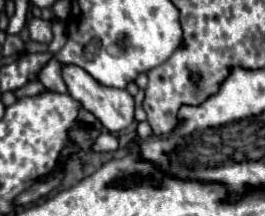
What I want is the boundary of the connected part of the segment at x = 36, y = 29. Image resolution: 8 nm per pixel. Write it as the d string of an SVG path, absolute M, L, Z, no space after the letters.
M32 19L28 23L28 33L32 41L38 43L50 43L52 41L52 29L50 29L50 21L44 19Z

